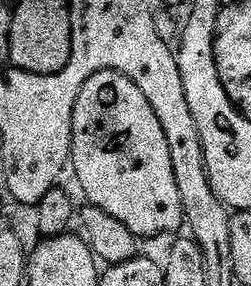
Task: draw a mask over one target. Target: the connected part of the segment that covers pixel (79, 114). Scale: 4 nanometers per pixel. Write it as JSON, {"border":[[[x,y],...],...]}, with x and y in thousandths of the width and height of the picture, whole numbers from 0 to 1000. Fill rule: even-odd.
{"border":[[[414,245],[331,294],[291,381],[283,594],[307,605],[307,636],[339,675],[335,703],[426,741],[426,755],[458,755],[474,783],[546,822],[550,836],[578,839],[622,818],[725,801],[737,734],[713,699],[713,657],[697,647],[697,601],[681,591],[681,531],[665,517],[665,476],[649,476],[649,434],[633,434],[618,378],[586,364],[586,336],[570,336],[570,322],[554,322],[546,297],[506,280],[506,266],[458,245]]]}

